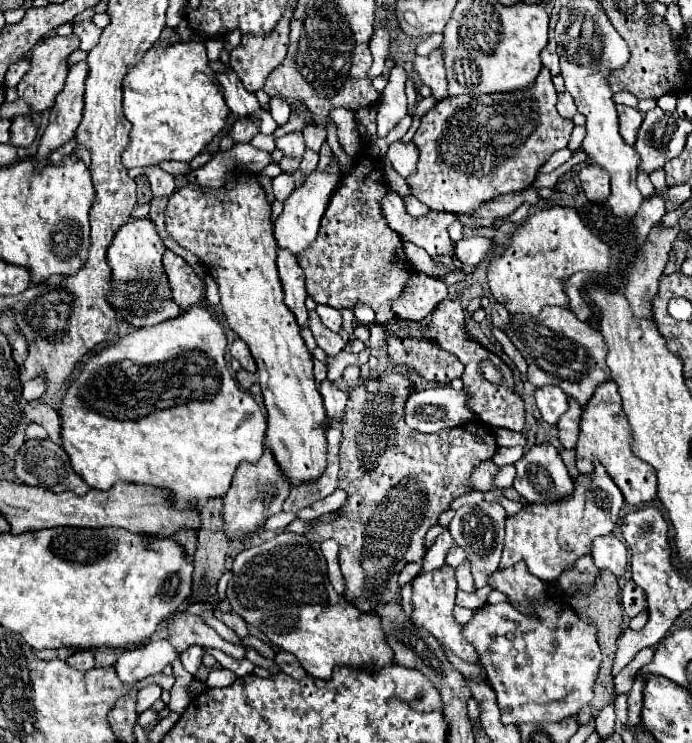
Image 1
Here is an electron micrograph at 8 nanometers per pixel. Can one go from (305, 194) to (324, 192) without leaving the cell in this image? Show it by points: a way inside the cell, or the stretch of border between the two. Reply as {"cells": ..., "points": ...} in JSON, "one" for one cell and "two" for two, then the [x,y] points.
{"cells":"one","points":[[314,196]]}

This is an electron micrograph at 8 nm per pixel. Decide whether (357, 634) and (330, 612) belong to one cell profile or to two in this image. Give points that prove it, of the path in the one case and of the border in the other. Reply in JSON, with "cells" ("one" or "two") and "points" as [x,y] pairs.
{"cells":"one","points":[[342,623]]}

